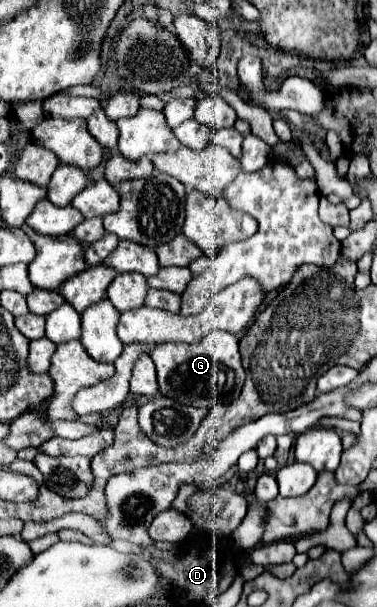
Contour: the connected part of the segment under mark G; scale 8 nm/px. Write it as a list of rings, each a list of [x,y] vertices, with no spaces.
[[[212,331],[200,343],[160,343],[150,351],[150,357],[158,371],[160,393],[186,405],[216,407],[230,403],[244,385],[238,339],[226,331]]]

